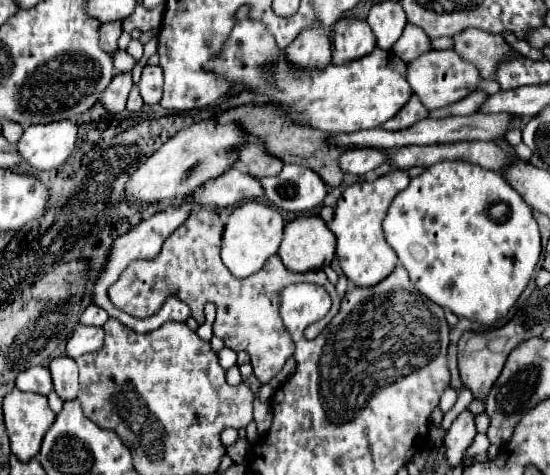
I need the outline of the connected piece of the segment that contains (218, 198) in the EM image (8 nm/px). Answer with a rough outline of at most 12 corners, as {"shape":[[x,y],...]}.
{"shape":[[233,167],[193,195],[197,205],[263,197],[259,179]]}

